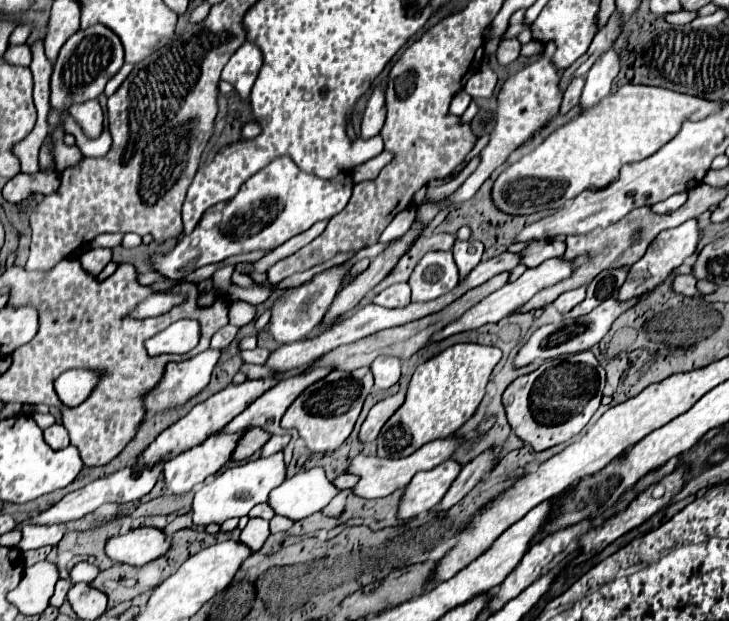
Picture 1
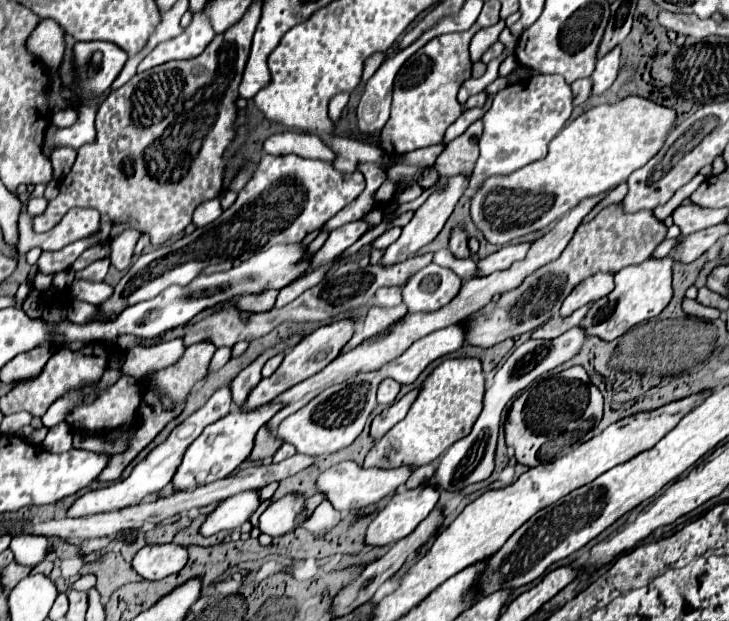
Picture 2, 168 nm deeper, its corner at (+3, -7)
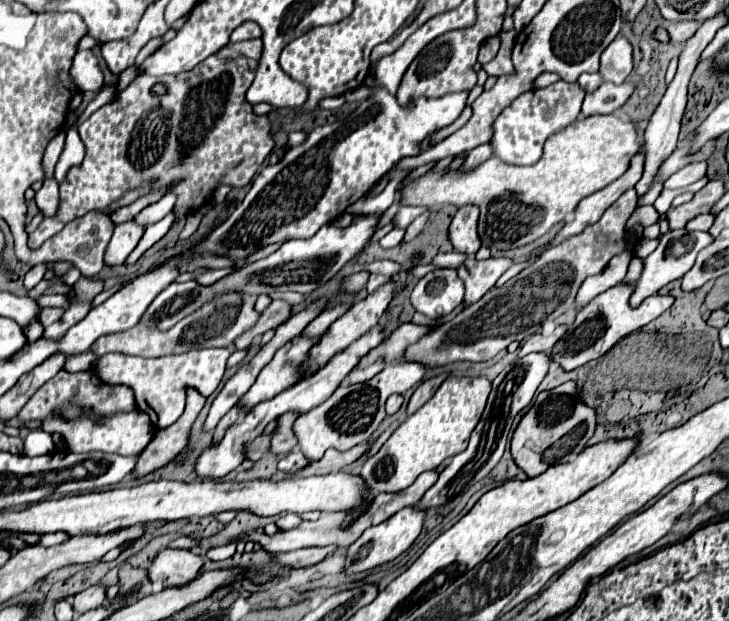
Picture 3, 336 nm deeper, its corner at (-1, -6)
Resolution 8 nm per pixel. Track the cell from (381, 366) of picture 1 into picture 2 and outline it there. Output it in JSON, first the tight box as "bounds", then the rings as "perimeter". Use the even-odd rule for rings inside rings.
{"bounds":[377,380,401,406],"perimeter":[[[383,380],[383,384],[379,386],[379,392],[377,392],[377,402],[383,406],[391,406],[399,394],[399,388],[401,386],[391,380]]]}

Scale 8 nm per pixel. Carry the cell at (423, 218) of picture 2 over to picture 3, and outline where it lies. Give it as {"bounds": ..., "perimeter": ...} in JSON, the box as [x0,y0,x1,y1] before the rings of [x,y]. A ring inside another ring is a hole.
{"bounds":[463,143,491,171],"perimeter":[[[489,143],[471,149],[465,163],[463,163],[463,171],[471,171],[471,167],[479,167],[479,163],[487,161],[489,157],[491,157],[491,145]]]}

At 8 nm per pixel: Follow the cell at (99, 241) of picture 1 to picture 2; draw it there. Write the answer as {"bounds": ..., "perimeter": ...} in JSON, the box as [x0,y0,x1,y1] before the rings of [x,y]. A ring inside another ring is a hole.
{"bounds":[111,230,139,270],"perimeter":[[[125,230],[111,240],[111,264],[117,270],[127,270],[129,268],[137,238],[139,238],[137,230]]]}

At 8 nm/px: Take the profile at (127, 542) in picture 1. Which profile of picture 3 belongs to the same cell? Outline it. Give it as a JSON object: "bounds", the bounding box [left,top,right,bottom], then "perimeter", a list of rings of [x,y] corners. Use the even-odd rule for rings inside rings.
{"bounds":[147,549,203,587],"perimeter":[[[163,549],[155,555],[147,569],[151,581],[161,581],[163,587],[177,587],[193,581],[203,565],[203,557],[191,549]]]}

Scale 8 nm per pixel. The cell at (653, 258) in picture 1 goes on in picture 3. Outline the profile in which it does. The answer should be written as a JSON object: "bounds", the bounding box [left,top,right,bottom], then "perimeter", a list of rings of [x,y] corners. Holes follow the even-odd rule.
{"bounds":[553,283,675,371],"perimeter":[[[619,283],[619,285],[611,287],[611,289],[607,289],[597,299],[593,299],[583,309],[579,309],[579,313],[577,313],[575,321],[569,325],[567,333],[553,347],[553,357],[555,357],[555,361],[563,369],[571,371],[571,369],[577,369],[577,367],[593,361],[593,359],[599,359],[619,339],[623,339],[625,335],[629,335],[633,331],[639,331],[641,327],[645,327],[647,323],[651,323],[653,319],[657,319],[675,301],[675,297],[671,297],[671,295],[651,295],[651,297],[643,299],[643,303],[639,307],[631,307],[631,303],[629,303],[631,291],[635,291],[635,285],[631,285],[631,283]]]}

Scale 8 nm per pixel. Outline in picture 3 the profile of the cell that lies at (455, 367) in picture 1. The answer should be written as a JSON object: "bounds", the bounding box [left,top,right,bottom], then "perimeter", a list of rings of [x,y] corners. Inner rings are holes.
{"bounds":[361,375,491,491],"perimeter":[[[451,375],[447,381],[443,381],[437,393],[417,413],[407,417],[407,421],[393,431],[383,447],[363,463],[361,475],[371,491],[401,491],[403,487],[409,487],[423,471],[437,469],[445,459],[461,453],[481,419],[489,393],[491,381],[485,377]]]}

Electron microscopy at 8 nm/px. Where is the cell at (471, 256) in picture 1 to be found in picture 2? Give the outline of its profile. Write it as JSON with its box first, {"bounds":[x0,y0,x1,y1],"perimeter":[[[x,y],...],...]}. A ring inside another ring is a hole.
{"bounds":[449,226,471,258],"perimeter":[[[455,226],[451,230],[451,238],[449,238],[449,250],[457,256],[457,258],[469,258],[471,252],[469,252],[469,246],[467,246],[467,232],[463,226]]]}

